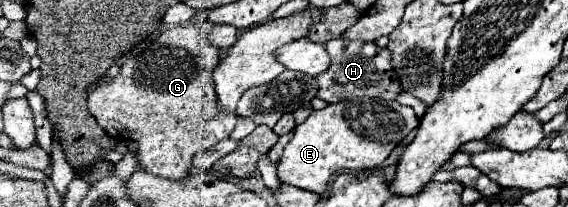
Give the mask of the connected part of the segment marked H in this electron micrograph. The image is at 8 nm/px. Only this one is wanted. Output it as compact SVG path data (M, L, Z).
M332 39L324 43L324 49L330 55L330 67L322 75L316 77L318 91L316 97L326 103L338 103L352 97L380 97L386 101L392 101L402 89L400 81L392 75L390 65L390 51L380 49L374 43L360 43L360 41L342 41Z

